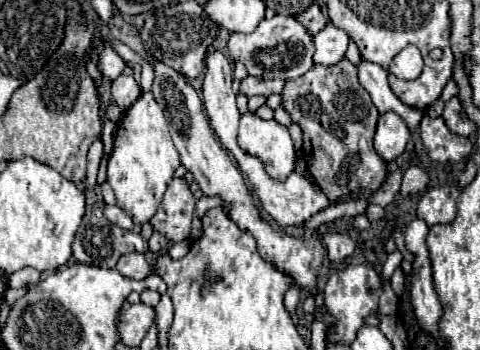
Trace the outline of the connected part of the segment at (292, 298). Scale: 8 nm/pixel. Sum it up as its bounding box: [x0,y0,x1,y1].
[285,286,299,324]

